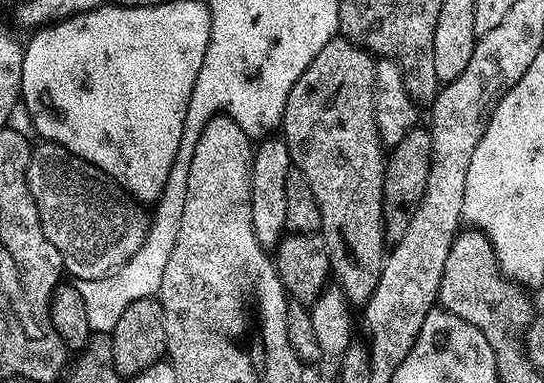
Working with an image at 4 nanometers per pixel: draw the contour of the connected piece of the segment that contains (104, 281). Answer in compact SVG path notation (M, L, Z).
M152 213L150 224L147 226L145 243L132 259L103 277L75 280L74 284L83 296L84 311L88 314L88 323L93 332L113 332L117 319L120 319L120 315L130 303L135 302L136 299L157 296L161 292L164 269L176 245L180 226L180 217L178 217L178 225L162 225L162 221L158 221L158 216Z

